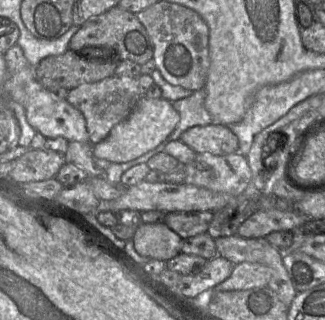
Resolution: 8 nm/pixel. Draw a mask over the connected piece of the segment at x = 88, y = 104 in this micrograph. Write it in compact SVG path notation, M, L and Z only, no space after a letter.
M114 75L69 90L66 100L83 114L89 142L95 145L104 140L117 124L130 116L142 97L143 90L140 88L138 77Z

